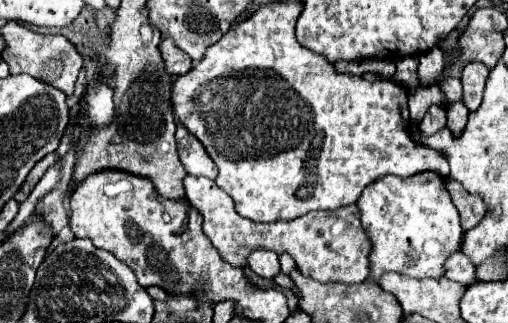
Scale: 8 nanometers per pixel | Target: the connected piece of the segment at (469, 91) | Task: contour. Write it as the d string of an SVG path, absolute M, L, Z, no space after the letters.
M470 62L462 72L460 80L464 86L464 104L470 112L474 112L482 102L482 92L484 92L488 72L490 68L482 62Z

